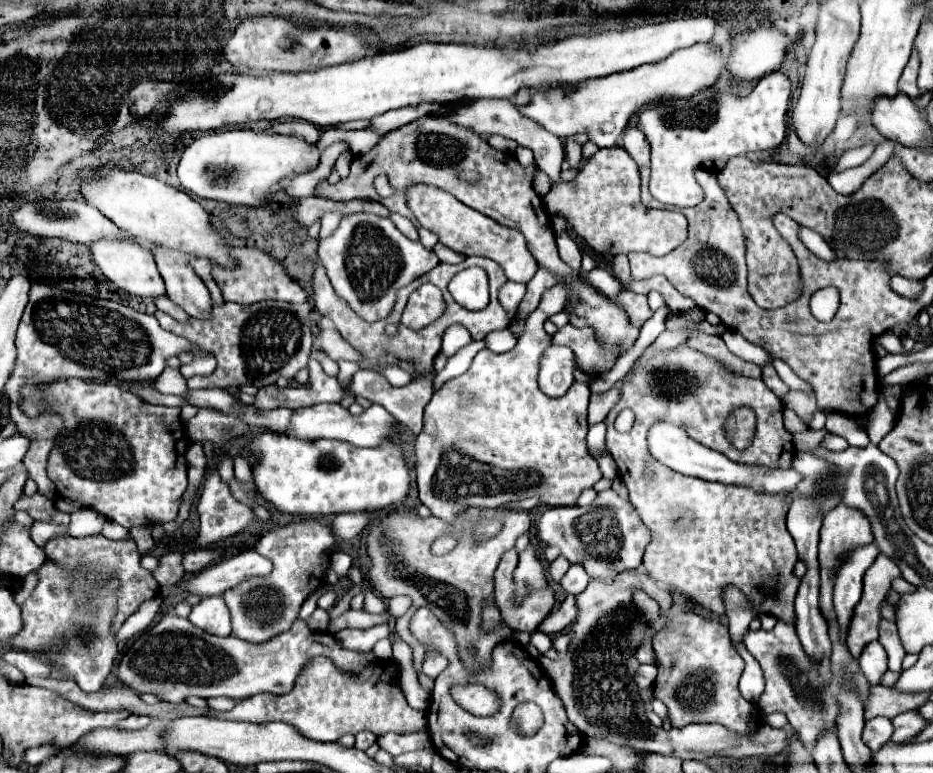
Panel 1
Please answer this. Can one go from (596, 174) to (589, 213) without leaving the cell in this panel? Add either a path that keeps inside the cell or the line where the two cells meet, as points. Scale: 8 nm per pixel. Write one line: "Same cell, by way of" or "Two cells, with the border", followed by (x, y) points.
Same cell, by way of (592, 194)

